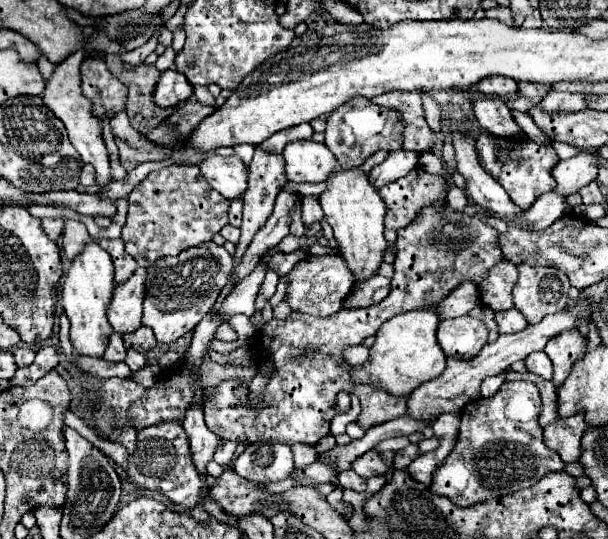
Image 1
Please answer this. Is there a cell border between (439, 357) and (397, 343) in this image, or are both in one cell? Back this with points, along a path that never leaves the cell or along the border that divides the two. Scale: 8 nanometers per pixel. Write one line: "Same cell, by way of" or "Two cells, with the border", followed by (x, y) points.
Same cell, by way of (418, 351)

